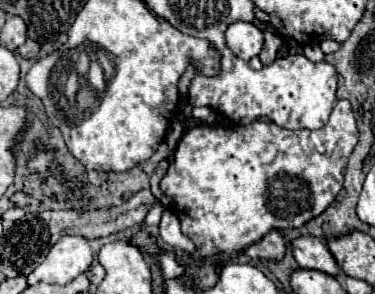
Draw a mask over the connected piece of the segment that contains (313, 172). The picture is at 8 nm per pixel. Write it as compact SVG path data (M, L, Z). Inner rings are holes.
M336 100L336 106L330 114L330 120L324 128L320 130L286 130L286 128L280 128L276 126L274 122L262 122L262 120L256 120L252 122L250 126L236 126L236 128L224 128L224 126L210 126L210 124L202 124L202 126L196 126L192 130L188 130L182 140L178 142L176 150L174 150L174 160L170 160L170 168L166 172L166 176L162 178L160 182L160 188L162 188L162 194L170 198L170 202L174 204L174 212L180 220L180 226L182 226L182 234L188 236L194 244L196 244L196 250L190 254L194 260L204 260L204 258L210 258L210 256L220 256L222 260L230 260L234 256L238 256L240 252L244 252L248 246L260 242L268 232L272 230L286 230L286 228L302 228L308 220L320 216L332 202L334 198L338 196L340 188L342 188L342 180L344 180L344 170L346 170L346 164L348 164L348 158L354 150L354 146L358 144L358 128L356 128L356 118L354 118L354 112L352 112L352 106L348 100Z

